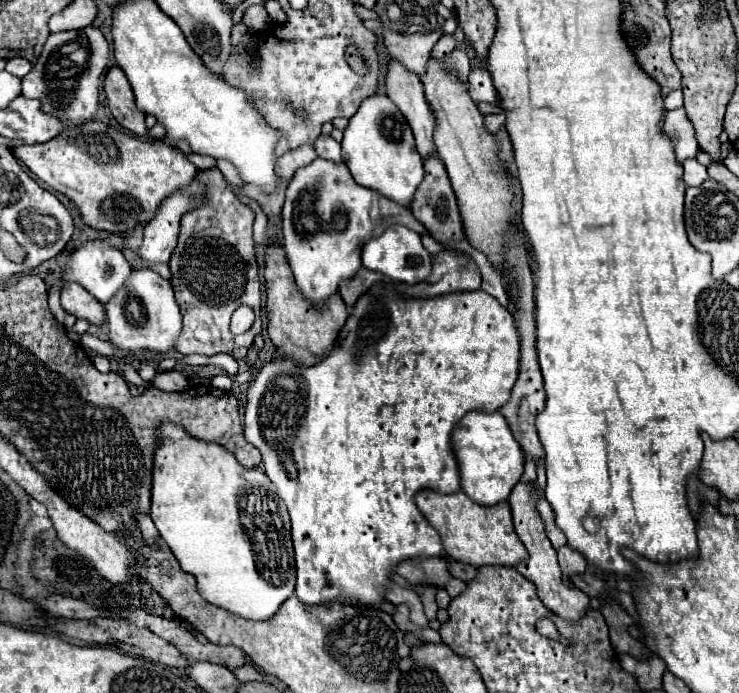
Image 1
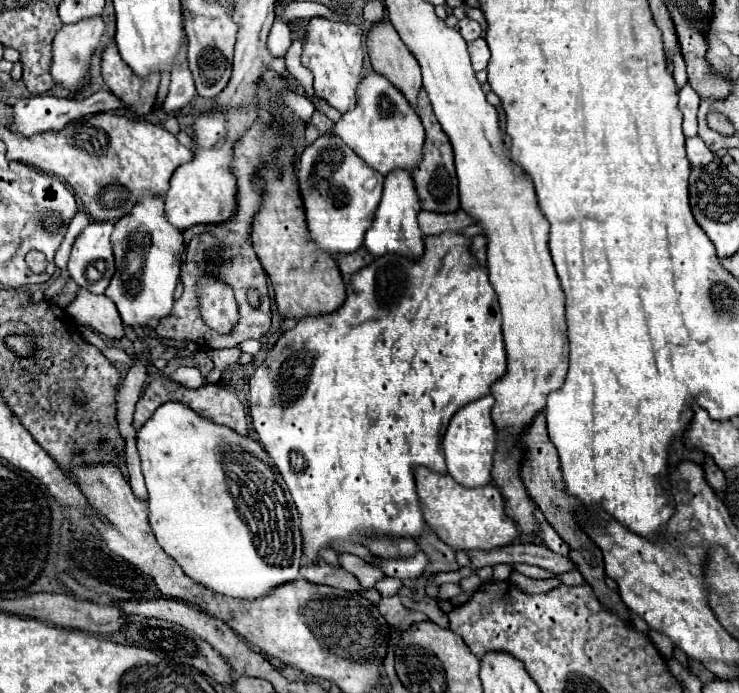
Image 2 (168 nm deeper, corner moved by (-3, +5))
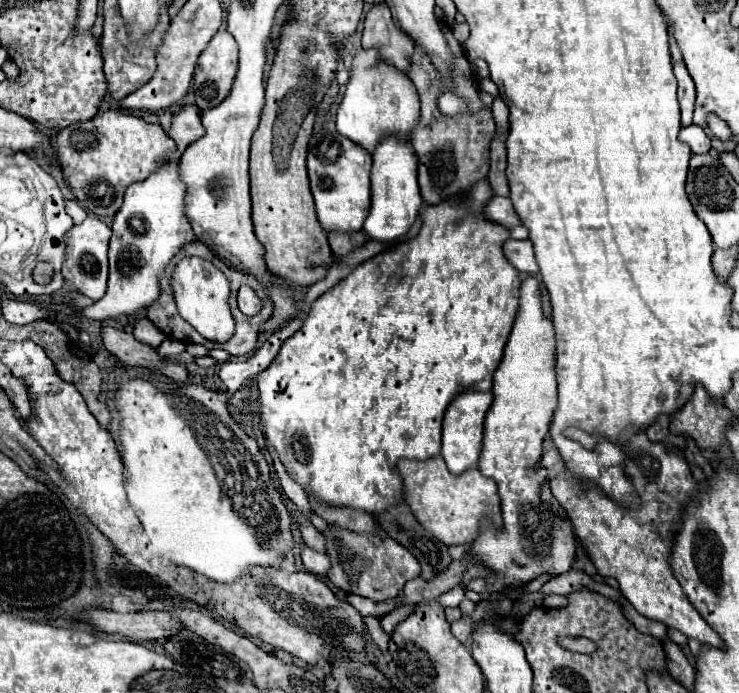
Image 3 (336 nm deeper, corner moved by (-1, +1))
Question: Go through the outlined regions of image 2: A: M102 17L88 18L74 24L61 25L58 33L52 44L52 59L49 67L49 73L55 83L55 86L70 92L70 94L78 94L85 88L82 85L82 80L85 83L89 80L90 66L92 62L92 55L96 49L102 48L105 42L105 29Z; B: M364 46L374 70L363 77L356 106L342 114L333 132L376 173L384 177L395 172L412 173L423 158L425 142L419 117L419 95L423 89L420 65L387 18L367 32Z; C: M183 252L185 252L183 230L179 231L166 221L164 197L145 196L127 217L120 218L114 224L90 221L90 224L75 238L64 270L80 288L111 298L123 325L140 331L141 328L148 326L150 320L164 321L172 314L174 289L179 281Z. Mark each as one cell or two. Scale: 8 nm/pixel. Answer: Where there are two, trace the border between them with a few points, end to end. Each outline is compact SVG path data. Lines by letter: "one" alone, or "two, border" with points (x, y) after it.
A: one
B: two, border (373, 71), (375, 70), (383, 75), (403, 95), (418, 115)
C: two, border (114, 224), (110, 240), (115, 271), (104, 293)

